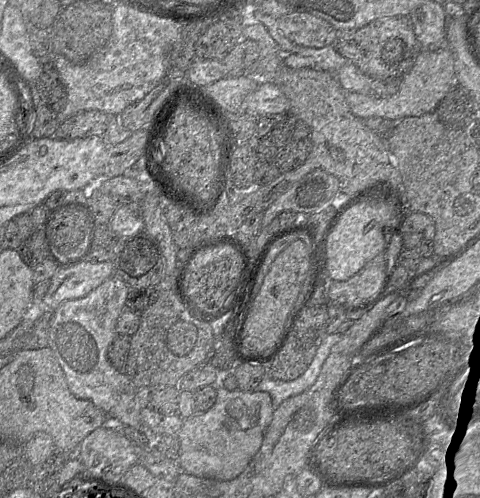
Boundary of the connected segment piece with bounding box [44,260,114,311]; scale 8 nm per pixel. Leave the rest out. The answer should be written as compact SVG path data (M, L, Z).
M86 260L70 267L58 267L50 278L49 288L44 295L44 303L49 311L54 311L65 301L87 295L113 275L112 261L92 262Z

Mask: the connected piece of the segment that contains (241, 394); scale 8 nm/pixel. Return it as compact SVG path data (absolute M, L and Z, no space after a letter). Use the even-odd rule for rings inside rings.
M220 384L215 386L216 400L212 407L183 420L177 433L180 445L177 461L187 474L228 481L240 475L258 452L274 407L266 392L229 391Z

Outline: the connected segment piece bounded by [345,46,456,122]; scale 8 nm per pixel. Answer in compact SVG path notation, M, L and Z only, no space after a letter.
M445 46L436 50L423 49L411 69L401 77L400 88L394 95L381 98L372 94L349 91L345 92L345 98L351 112L359 119L378 116L397 122L409 116L433 113L440 100L455 85L454 60Z

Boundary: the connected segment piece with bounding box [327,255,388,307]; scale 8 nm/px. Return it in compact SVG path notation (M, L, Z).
M378 255L347 280L328 279L327 296L348 307L362 307L379 294L387 271L387 261Z

